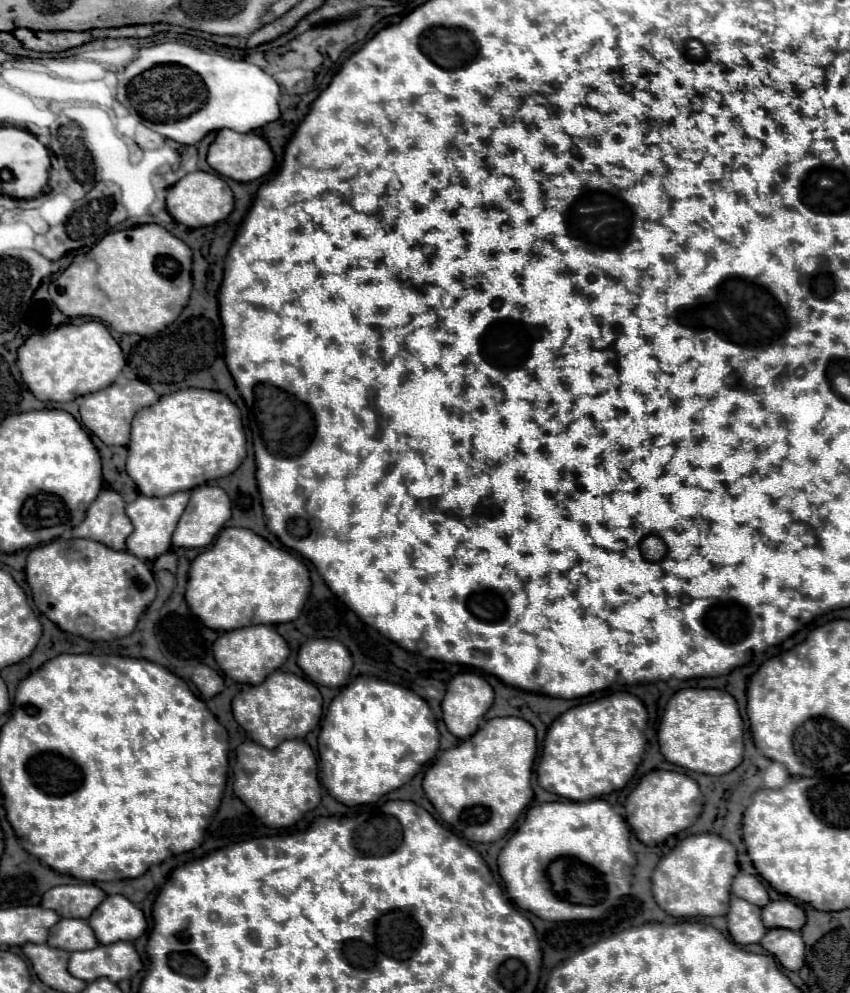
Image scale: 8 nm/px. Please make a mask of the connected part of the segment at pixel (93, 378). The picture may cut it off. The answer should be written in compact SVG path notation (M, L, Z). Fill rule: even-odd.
M89 320L83 324L63 324L45 336L27 338L19 348L17 366L35 398L43 402L69 402L111 386L125 366L125 356L109 330L101 322Z

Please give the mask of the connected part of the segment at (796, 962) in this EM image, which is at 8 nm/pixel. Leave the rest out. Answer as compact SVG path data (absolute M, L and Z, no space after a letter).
M769 930L761 946L769 950L777 962L787 970L799 970L805 962L805 944L799 932L793 930Z

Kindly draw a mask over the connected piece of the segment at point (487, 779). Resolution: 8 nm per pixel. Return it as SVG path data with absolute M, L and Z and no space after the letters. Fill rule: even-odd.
M515 716L487 720L485 726L479 728L471 738L463 740L461 744L449 748L449 750L443 750L443 758L439 756L431 764L431 768L425 772L427 788L425 788L425 778L423 778L423 790L429 798L429 802L439 812L439 816L447 824L451 824L457 832L461 832L467 840L471 840L471 842L501 840L507 834L507 830L517 822L521 812L533 800L531 770L533 770L535 752L537 752L535 728L527 720L515 718Z

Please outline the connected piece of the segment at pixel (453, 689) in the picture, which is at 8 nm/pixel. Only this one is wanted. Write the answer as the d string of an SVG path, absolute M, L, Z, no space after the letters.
M461 672L447 684L447 694L441 702L447 730L457 738L471 736L485 712L493 704L493 688L477 674Z

